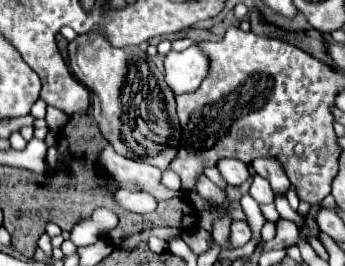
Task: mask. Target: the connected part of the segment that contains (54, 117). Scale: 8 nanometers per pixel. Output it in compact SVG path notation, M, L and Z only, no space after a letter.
M48 107L48 113L46 113L46 125L48 125L48 129L60 131L66 121L68 121L68 115L66 113L62 113L56 107Z

